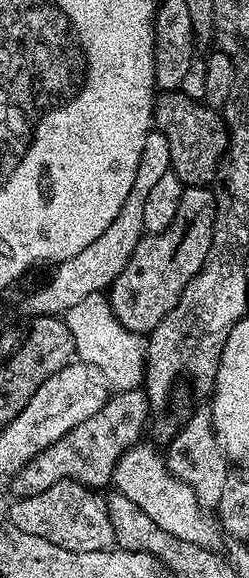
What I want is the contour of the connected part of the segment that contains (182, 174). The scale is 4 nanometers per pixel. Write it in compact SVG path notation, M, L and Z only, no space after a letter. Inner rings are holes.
M181 90L165 91L156 98L153 123L169 141L171 170L184 187L205 187L216 182L219 162L227 151L227 123L218 110L208 109L202 102L185 97Z

